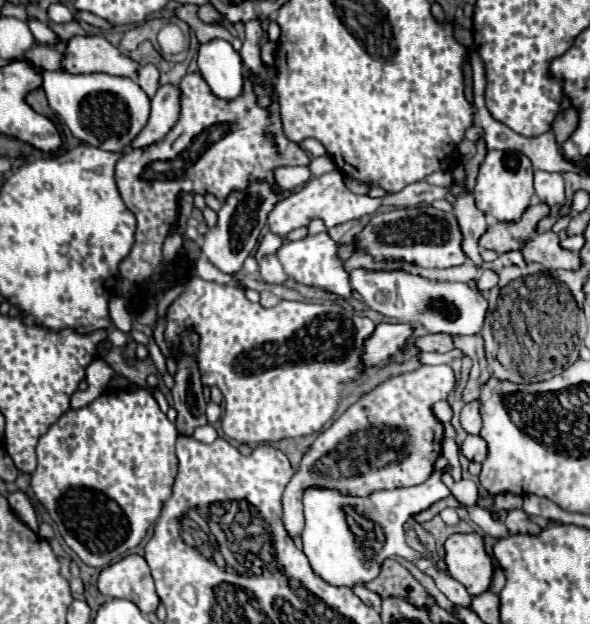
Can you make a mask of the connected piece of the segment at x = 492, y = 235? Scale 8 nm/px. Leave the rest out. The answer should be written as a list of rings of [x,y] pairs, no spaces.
[[[531,204],[519,222],[497,222],[487,228],[487,232],[479,238],[481,248],[489,248],[495,252],[509,252],[509,250],[519,250],[525,242],[527,236],[537,228],[537,222],[549,214],[547,204]]]

